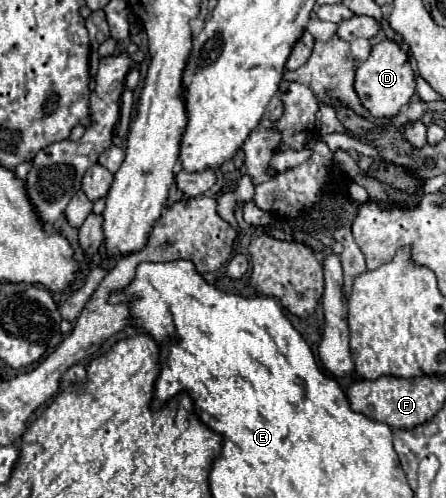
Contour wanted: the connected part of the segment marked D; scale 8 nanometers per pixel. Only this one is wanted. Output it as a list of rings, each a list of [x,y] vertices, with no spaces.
[[[383,39],[373,49],[369,59],[361,61],[355,75],[355,91],[361,97],[363,105],[375,117],[395,117],[399,109],[411,101],[415,95],[415,73],[407,53],[401,49],[397,41]]]

